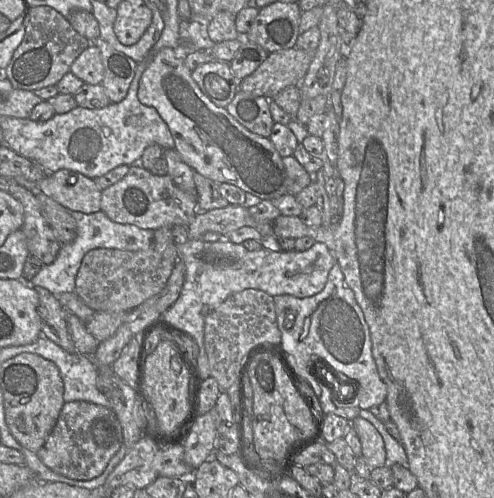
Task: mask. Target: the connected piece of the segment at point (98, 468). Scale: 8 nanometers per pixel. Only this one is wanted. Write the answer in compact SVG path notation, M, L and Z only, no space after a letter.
M78 400L64 403L53 430L36 455L57 474L74 480L91 480L103 473L122 444L123 430L114 410Z

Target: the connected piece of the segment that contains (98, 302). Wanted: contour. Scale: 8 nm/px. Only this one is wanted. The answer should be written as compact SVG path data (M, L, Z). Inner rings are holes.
M172 227L154 230L151 244L142 250L96 248L85 254L75 279L75 292L95 311L129 312L158 294L178 262Z

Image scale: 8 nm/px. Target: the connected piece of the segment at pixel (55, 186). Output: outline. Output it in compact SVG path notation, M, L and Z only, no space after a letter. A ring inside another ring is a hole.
M60 169L52 174L46 175L45 178L38 182L38 187L44 194L68 210L85 214L92 214L101 210L102 191L97 187L93 179L88 178L79 172Z

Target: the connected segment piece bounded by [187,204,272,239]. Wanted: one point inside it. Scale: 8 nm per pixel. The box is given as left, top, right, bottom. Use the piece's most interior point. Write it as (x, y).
(225, 220)

